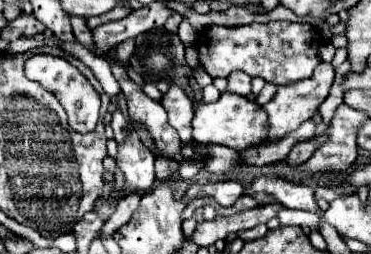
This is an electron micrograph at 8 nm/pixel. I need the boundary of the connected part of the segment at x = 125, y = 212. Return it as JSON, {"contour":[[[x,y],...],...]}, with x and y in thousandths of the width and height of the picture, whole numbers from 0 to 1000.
{"contour":[[[377,764],[334,772],[334,780],[318,795],[313,835],[307,835],[307,843],[286,866],[286,882],[275,890],[275,906],[270,906],[264,929],[302,929],[323,890],[334,890],[334,882],[356,858],[361,827],[372,819],[372,795],[377,795]]]}

